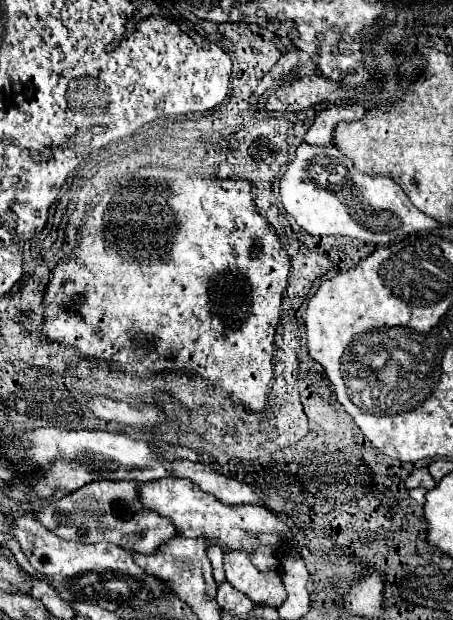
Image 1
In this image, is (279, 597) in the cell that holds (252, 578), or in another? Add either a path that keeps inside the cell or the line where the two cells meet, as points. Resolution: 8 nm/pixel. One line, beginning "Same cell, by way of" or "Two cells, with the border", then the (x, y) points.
Same cell, by way of (267, 583)

